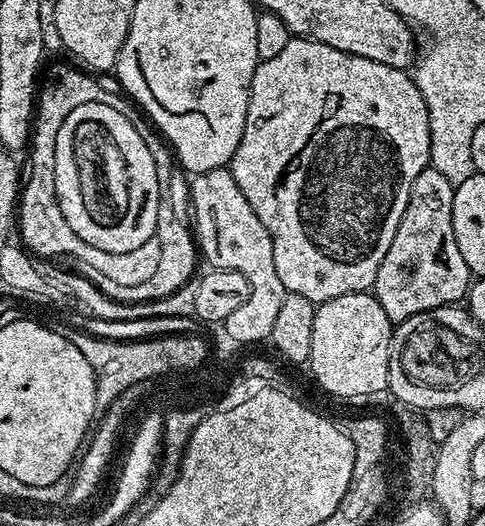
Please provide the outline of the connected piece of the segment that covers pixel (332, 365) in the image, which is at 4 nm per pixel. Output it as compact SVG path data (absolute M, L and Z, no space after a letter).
M375 293L347 294L317 305L314 316L314 341L310 344L308 362L316 382L336 398L368 398L371 394L385 393L390 376L390 344L394 323L386 316Z

